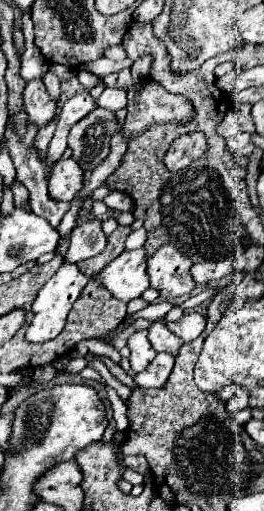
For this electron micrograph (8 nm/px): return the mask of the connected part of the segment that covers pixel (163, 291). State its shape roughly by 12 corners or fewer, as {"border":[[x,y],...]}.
{"border":[[175,246],[147,260],[151,286],[163,300],[195,290],[191,260]]}

